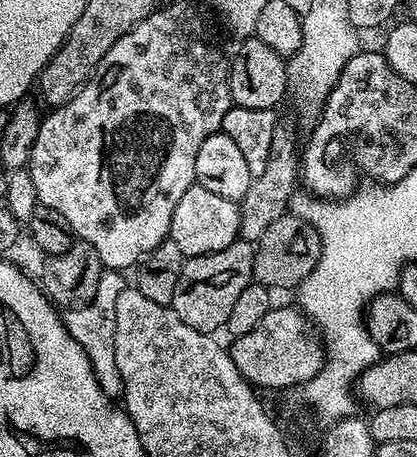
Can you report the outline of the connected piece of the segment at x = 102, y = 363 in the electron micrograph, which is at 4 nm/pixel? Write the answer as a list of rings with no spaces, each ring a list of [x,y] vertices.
[[[105,270],[92,298],[84,304],[77,304],[66,309],[63,314],[67,332],[81,345],[83,352],[87,352],[89,362],[93,365],[93,371],[103,392],[114,400],[120,399],[125,393],[123,376],[119,376],[119,364],[115,364],[115,304],[119,300],[119,292],[127,288],[125,277],[124,273]]]

